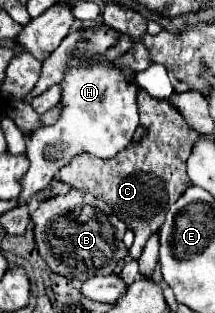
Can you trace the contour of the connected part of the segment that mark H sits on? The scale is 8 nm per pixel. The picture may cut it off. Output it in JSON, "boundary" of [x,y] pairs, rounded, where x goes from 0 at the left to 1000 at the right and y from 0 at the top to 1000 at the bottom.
{"boundary":[[[409,89],[335,160],[335,192],[316,198],[307,243],[279,262],[279,377],[260,396],[167,415],[121,460],[140,537],[102,575],[102,639],[130,639],[149,620],[205,607],[233,575],[260,569],[270,543],[326,524],[326,511],[363,492],[419,492],[502,511],[614,454],[614,435],[651,403],[633,345],[633,300],[651,275],[633,268],[633,230],[558,224],[521,192],[456,192],[549,141],[549,121],[558,109],[530,89]]]}

